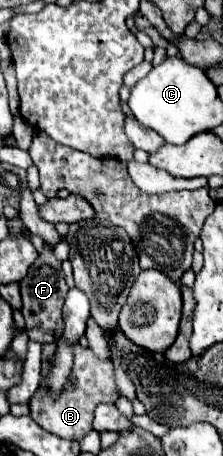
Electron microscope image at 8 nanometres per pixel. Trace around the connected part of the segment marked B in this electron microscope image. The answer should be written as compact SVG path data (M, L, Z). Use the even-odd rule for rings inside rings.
M62 338L50 344L42 344L42 378L36 394L28 402L30 406L30 416L36 424L40 424L44 430L64 438L64 440L80 440L84 434L92 430L92 418L94 418L94 408L98 404L114 404L118 400L118 388L114 380L114 366L110 360L100 360L94 356L90 348L82 348L80 344L74 344L74 364L70 378L66 386L60 390L58 396L52 398L52 392L48 390L48 374L52 370L52 360L56 356L56 348L62 344Z

